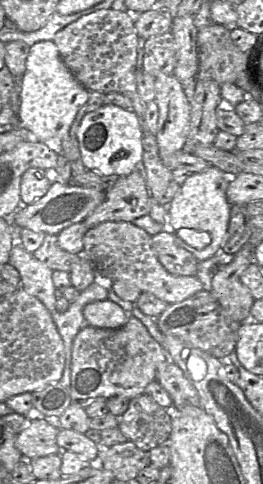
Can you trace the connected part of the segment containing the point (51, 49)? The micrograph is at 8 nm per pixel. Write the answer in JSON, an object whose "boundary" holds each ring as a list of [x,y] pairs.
{"boundary":[[[53,40],[39,41],[30,46],[23,75],[17,79],[19,86],[19,125],[28,129],[38,141],[51,138],[70,139],[69,130],[78,113],[86,104],[90,91],[83,87],[62,61]]]}

